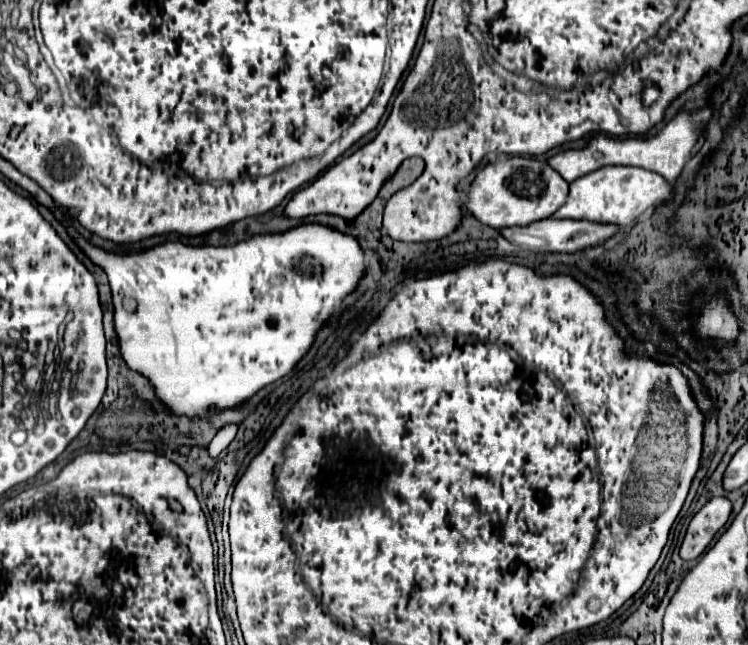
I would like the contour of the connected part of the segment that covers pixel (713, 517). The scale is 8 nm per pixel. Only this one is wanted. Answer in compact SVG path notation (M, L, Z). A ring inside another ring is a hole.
M724 496L720 498L712 498L708 500L708 504L704 504L696 516L692 518L684 542L680 546L680 556L682 560L694 560L698 558L706 546L712 542L712 538L716 536L716 532L728 522L732 512L732 502Z

